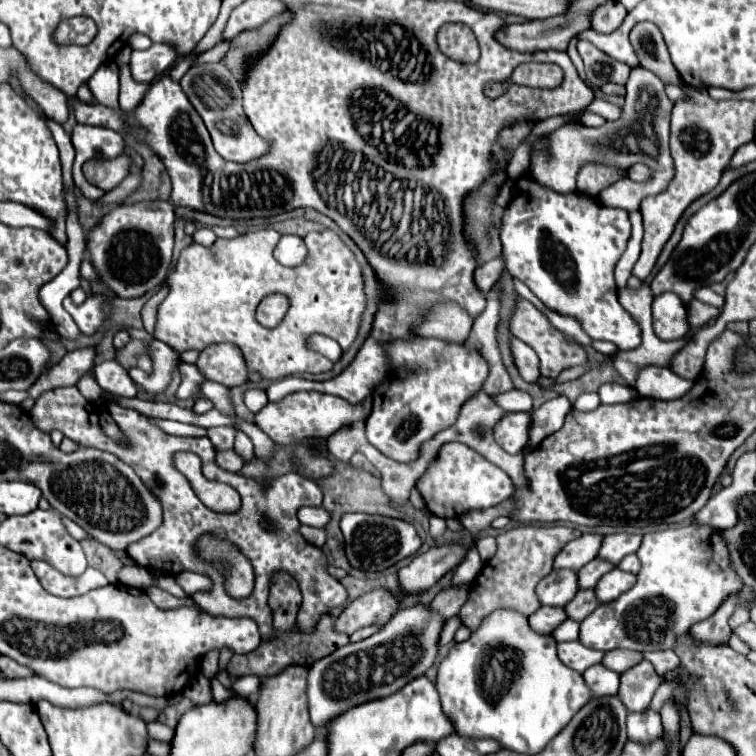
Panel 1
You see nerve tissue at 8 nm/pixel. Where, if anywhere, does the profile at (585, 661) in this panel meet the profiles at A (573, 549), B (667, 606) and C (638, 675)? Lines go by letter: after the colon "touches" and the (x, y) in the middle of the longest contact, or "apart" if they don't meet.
A: apart
B: touches (590, 647)
C: apart

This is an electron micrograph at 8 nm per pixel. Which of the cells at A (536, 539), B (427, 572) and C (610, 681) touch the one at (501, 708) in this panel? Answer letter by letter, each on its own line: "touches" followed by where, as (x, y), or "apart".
A: touches (496, 610)
B: apart
C: touches (587, 685)

